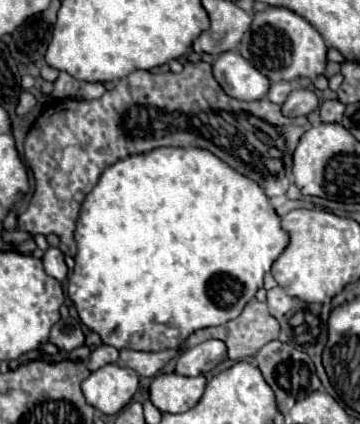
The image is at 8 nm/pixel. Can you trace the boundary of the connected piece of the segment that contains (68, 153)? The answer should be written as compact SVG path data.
M186 62L180 74L174 72L152 74L146 70L136 70L124 80L120 80L116 88L106 90L102 98L90 102L64 100L62 106L48 108L32 124L24 142L24 158L34 174L36 190L28 210L18 216L18 228L30 234L44 234L44 236L56 234L62 240L62 244L74 248L74 230L76 230L80 204L86 198L86 194L96 186L102 170L126 158L128 154L140 154L160 146L170 146L172 140L174 146L202 148L212 152L222 162L232 166L236 172L254 180L260 188L264 188L264 192L270 198L286 194L290 184L288 176L292 172L292 154L296 150L300 136L310 126L312 124L308 122L306 116L288 118L282 114L280 106L270 102L268 98L252 100L252 102L230 98L216 82L212 74L212 64L208 62Z

